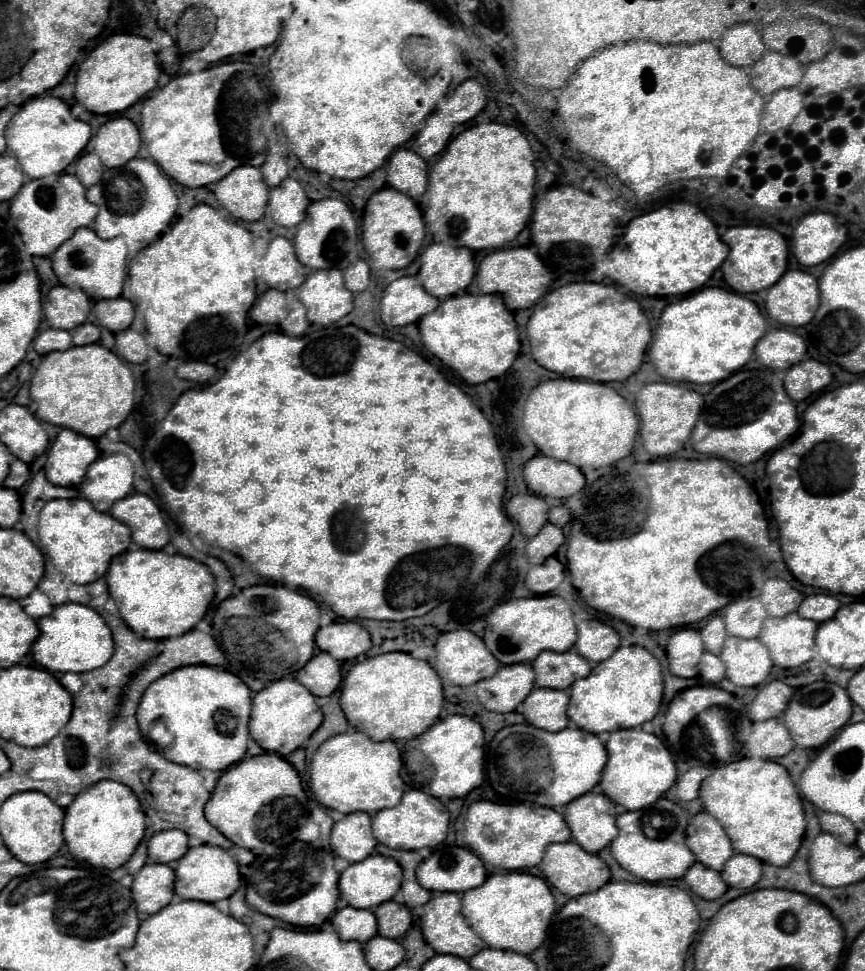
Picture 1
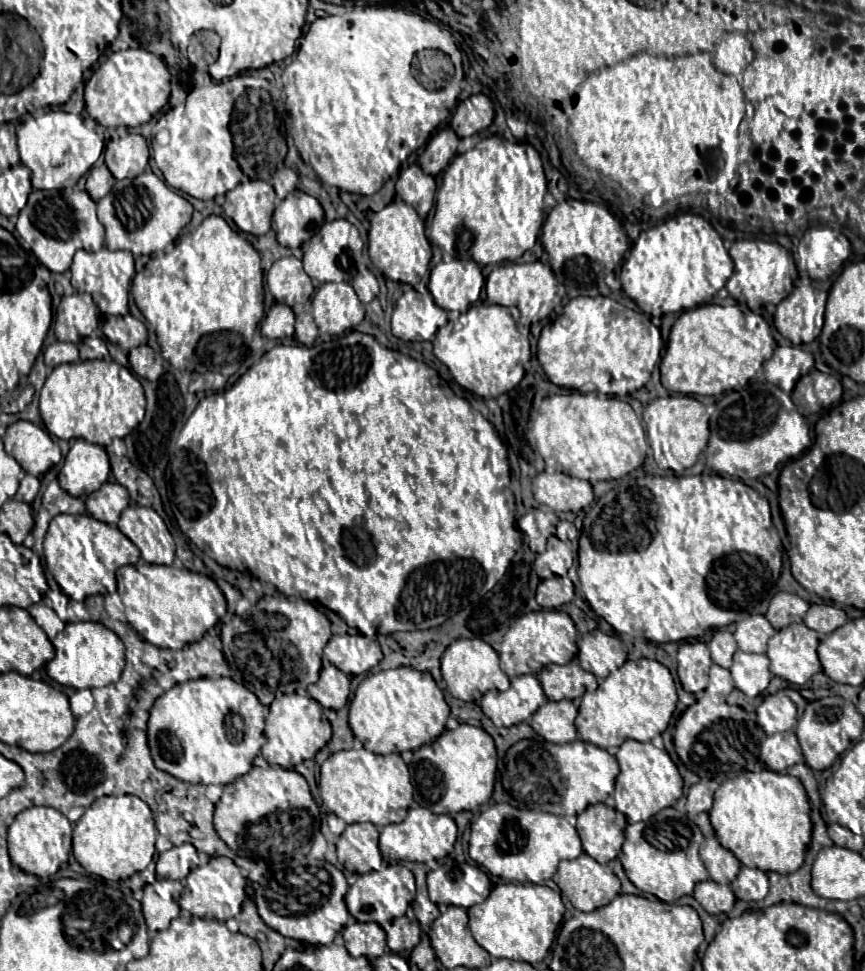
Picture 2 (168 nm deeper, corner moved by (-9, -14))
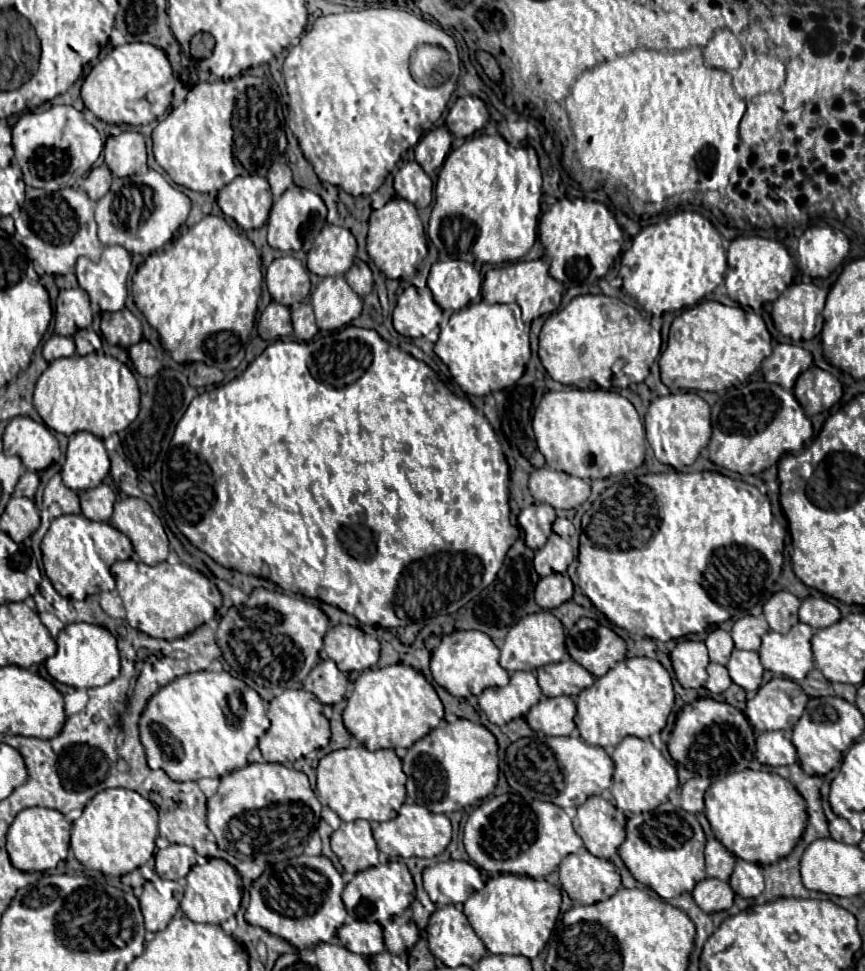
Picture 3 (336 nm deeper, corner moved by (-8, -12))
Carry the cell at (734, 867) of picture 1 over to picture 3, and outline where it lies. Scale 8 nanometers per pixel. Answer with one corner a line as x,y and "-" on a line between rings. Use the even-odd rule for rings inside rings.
740,858
736,860
734,872
728,882
730,882
732,890
742,898
756,898
764,890
762,868
758,864
752,864
752,862
746,862

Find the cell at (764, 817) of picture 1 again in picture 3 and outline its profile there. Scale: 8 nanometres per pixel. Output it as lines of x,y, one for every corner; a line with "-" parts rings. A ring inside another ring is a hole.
742,770
716,780
704,796
704,814
712,826
714,836
736,858
774,864
788,856
806,828
806,804
796,792
794,784
772,772

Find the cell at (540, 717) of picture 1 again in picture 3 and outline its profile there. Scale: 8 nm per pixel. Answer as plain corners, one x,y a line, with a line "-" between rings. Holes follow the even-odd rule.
570,696
542,698
526,714
526,722
534,732
544,732
546,736
570,736
576,728
574,724
576,704

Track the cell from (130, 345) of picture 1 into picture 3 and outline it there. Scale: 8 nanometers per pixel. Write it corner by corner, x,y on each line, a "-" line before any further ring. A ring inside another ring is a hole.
140,340
138,344
128,348
128,354
130,354
130,360
140,376
154,376
160,370
160,360
150,342

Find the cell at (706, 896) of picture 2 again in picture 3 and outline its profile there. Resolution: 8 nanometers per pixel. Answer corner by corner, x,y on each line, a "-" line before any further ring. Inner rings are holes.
706,878
700,884
696,884
696,888
692,890
692,898
704,912
712,914
712,912
728,910
734,902
734,892
730,884
724,880

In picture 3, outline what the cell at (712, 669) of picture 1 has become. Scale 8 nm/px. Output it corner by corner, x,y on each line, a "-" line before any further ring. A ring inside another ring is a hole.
710,662
710,664
708,664
708,680
706,680
704,686
706,686
712,694
720,694
720,692
728,690
730,684
732,684
732,678
730,678
726,666
720,666
720,664

